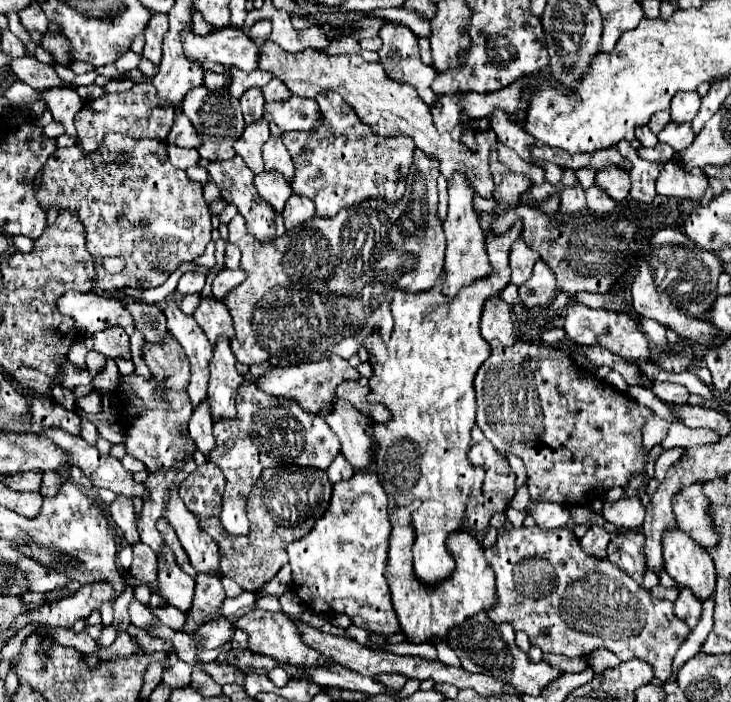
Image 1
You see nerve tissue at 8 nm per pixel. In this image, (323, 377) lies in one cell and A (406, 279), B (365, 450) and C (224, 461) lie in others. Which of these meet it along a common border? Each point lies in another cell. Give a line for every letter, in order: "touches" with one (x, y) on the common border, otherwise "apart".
A: touches (313, 361)
B: touches (331, 407)
C: touches (285, 398)

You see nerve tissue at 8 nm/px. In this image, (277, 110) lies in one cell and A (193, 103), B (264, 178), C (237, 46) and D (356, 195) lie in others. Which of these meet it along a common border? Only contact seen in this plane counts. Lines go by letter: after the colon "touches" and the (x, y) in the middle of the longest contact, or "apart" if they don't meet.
A: apart
B: apart
C: apart
D: touches (316, 126)

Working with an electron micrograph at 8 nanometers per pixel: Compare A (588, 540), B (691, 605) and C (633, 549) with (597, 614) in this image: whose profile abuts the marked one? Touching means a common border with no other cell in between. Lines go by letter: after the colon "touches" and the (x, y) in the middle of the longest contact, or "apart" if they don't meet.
A: touches (588, 554)
B: touches (679, 619)
C: touches (625, 573)

